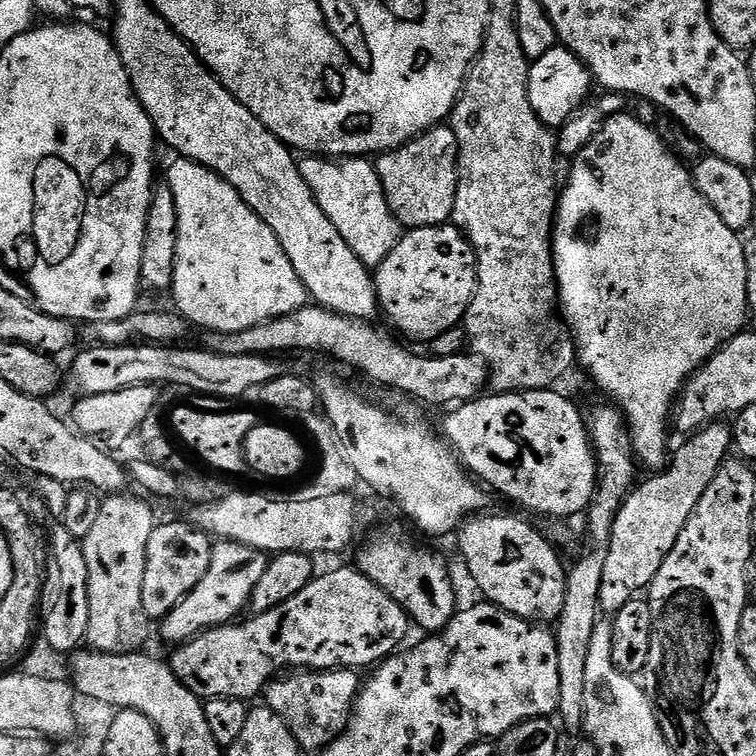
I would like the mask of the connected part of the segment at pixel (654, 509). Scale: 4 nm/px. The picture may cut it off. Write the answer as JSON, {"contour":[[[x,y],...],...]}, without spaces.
{"contour":[[[713,422],[701,428],[700,431],[691,433],[687,437],[688,440],[680,449],[671,453],[670,459],[663,470],[657,471],[649,478],[645,484],[637,483],[633,487],[632,491],[625,496],[623,504],[616,511],[616,517],[612,522],[612,533],[608,539],[606,545],[608,553],[606,554],[606,566],[602,566],[602,590],[600,591],[600,611],[604,614],[615,614],[618,610],[622,610],[622,606],[626,606],[626,602],[637,599],[645,590],[651,588],[652,580],[658,574],[658,570],[662,570],[662,562],[666,562],[666,554],[670,554],[670,550],[674,550],[674,542],[678,538],[678,534],[682,534],[682,526],[686,526],[686,522],[690,518],[690,514],[694,514],[694,506],[698,506],[699,500],[702,499],[702,494],[706,494],[707,488],[710,486],[710,482],[714,482],[714,478],[720,473],[720,467],[724,464],[725,460],[729,457],[729,454],[733,451],[732,447],[732,430],[727,423]]]}

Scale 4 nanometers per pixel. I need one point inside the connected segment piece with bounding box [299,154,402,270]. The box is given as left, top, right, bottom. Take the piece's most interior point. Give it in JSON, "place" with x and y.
{"place":[348,189]}

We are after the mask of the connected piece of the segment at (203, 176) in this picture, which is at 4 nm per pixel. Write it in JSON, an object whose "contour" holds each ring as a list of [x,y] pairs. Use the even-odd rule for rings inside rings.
{"contour":[[[176,158],[173,161],[173,164],[168,168],[166,183],[168,189],[172,191],[174,206],[178,212],[178,244],[176,246],[176,261],[174,262],[174,278],[170,285],[172,300],[176,303],[174,305],[175,311],[183,316],[189,325],[196,327],[197,324],[197,329],[205,332],[241,332],[305,307],[309,303],[310,297],[303,282],[298,278],[290,258],[286,258],[286,250],[282,250],[274,230],[270,230],[270,226],[266,226],[266,222],[262,222],[262,218],[258,218],[258,214],[254,214],[254,210],[250,210],[250,206],[240,197],[238,190],[234,190],[234,186],[227,184],[222,177],[214,174],[206,166],[195,164],[193,160]]]}

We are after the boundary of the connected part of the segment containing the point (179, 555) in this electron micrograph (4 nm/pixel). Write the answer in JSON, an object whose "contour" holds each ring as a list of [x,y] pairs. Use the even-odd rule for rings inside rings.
{"contour":[[[157,523],[150,542],[146,542],[146,578],[142,578],[142,610],[146,610],[149,621],[163,620],[174,606],[189,596],[198,582],[202,582],[210,567],[213,543],[213,537],[190,523]]]}

